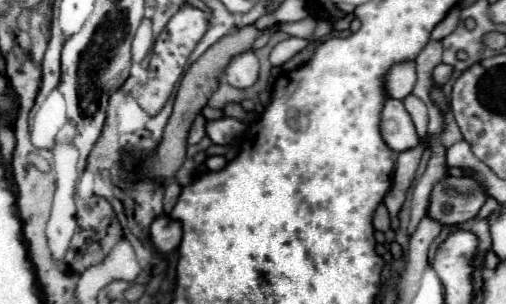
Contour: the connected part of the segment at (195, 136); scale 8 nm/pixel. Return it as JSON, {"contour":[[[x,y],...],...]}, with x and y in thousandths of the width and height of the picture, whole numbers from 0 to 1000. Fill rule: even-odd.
{"contour":[[[391,382],[391,388],[383,395],[383,408],[379,408],[375,434],[372,434],[372,474],[391,474],[391,467],[407,447],[403,408],[407,408],[407,395],[403,395],[399,382]]]}

